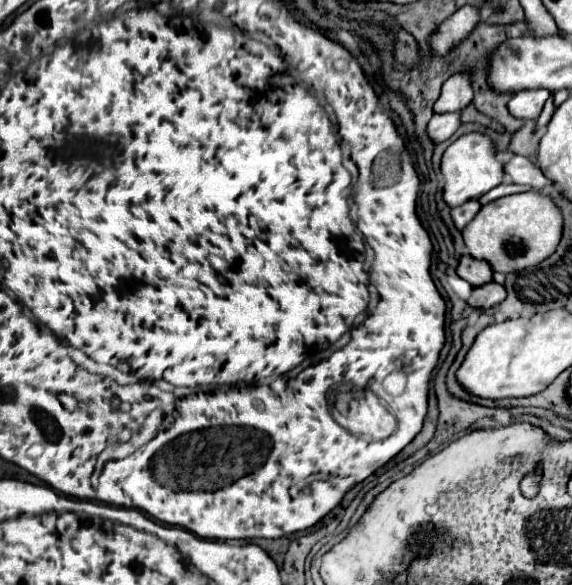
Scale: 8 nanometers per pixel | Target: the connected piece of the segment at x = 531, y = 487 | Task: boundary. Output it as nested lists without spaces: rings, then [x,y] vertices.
[[[538,464],[535,471],[527,473],[521,481],[521,491],[527,498],[533,498],[539,490],[539,481],[541,480],[542,466]]]

